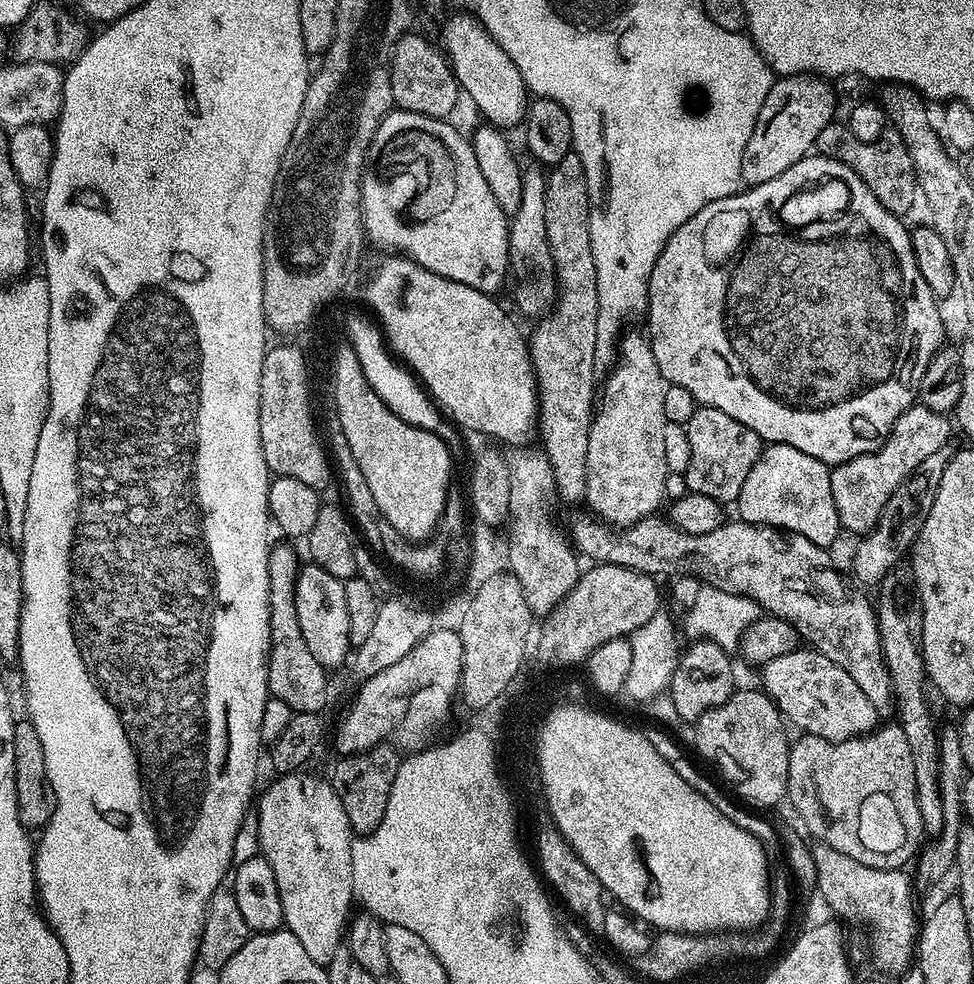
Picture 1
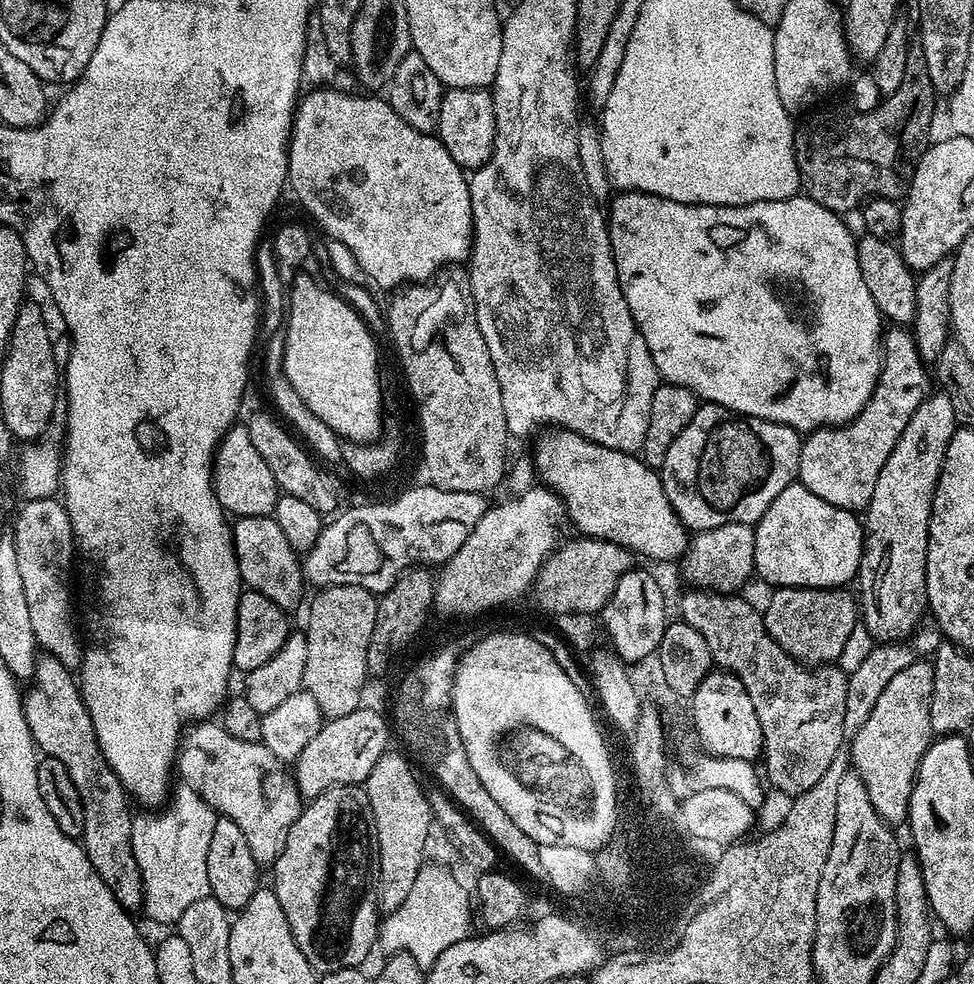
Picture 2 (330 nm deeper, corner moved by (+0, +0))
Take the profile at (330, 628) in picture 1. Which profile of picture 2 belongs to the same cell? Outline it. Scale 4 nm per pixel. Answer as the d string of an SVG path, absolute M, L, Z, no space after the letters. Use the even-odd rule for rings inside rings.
M241 516L231 525L230 531L241 581L251 591L266 594L266 598L270 598L270 602L274 602L278 607L292 610L292 607L304 596L306 581L301 557L290 546L290 542L286 542L282 530L278 527L278 522L272 516Z

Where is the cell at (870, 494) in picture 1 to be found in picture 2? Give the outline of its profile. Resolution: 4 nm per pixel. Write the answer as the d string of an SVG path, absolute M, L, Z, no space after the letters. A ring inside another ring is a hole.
M892 326L882 336L882 359L880 361L880 377L862 410L843 426L818 428L807 433L800 445L799 483L806 486L822 502L830 502L830 506L844 508L847 512L859 513L867 509L870 498L874 494L874 486L878 483L878 474L882 474L882 466L886 466L886 458L890 458L890 450L902 438L902 430L906 430L906 422L918 410L920 403L930 395L930 372L926 369L925 361L918 354L918 346L914 342L911 331L904 326Z

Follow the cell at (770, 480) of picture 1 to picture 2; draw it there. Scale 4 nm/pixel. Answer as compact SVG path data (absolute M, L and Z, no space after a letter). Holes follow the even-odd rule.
M793 482L770 502L766 514L754 525L754 566L755 575L761 576L766 583L778 588L844 588L857 579L860 559L864 553L864 529L857 513L847 512L844 508L830 506L822 502L818 494L806 490L806 486Z

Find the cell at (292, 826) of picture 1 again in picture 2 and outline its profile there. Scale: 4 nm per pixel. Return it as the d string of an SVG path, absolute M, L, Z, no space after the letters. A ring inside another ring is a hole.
M212 720L190 724L181 736L177 749L179 779L220 816L230 818L241 827L247 846L260 866L275 861L284 848L289 826L303 811L304 802L295 779L285 768L285 763L261 741L243 742L230 734L221 723Z

